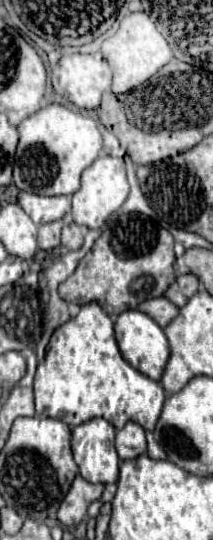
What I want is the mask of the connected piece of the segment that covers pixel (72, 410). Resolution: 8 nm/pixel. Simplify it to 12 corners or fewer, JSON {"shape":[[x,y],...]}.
{"shape":[[98,302],[58,328],[36,414],[154,430],[164,388],[120,354]]}

